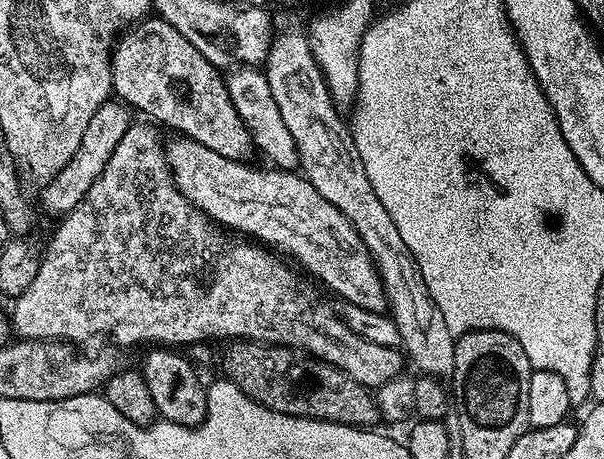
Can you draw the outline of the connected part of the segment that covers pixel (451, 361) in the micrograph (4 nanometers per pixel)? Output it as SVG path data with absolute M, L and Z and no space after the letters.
M287 27L272 38L265 74L269 89L273 89L273 99L281 109L282 120L293 133L302 166L307 166L307 178L321 197L337 205L349 217L371 250L371 260L379 271L387 294L389 314L401 333L401 347L410 366L412 363L419 373L439 381L446 380L446 375L447 378L454 376L456 336L449 333L449 325L445 325L441 309L433 297L429 297L425 277L421 277L421 269L409 245L405 245L401 233L397 233L393 217L389 217L385 205L381 205L377 193L373 193L373 184L369 181L369 173L365 173L361 153L357 153L357 145L344 116L343 119L339 116L340 108L331 98L331 91L319 72L304 28L302 31L299 27Z

